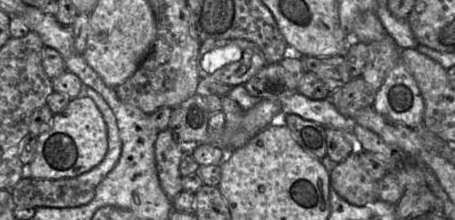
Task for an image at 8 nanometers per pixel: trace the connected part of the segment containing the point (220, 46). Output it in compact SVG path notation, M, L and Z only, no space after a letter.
M206 40L199 47L197 69L210 74L206 81L234 87L244 85L267 64L263 52L251 41Z

